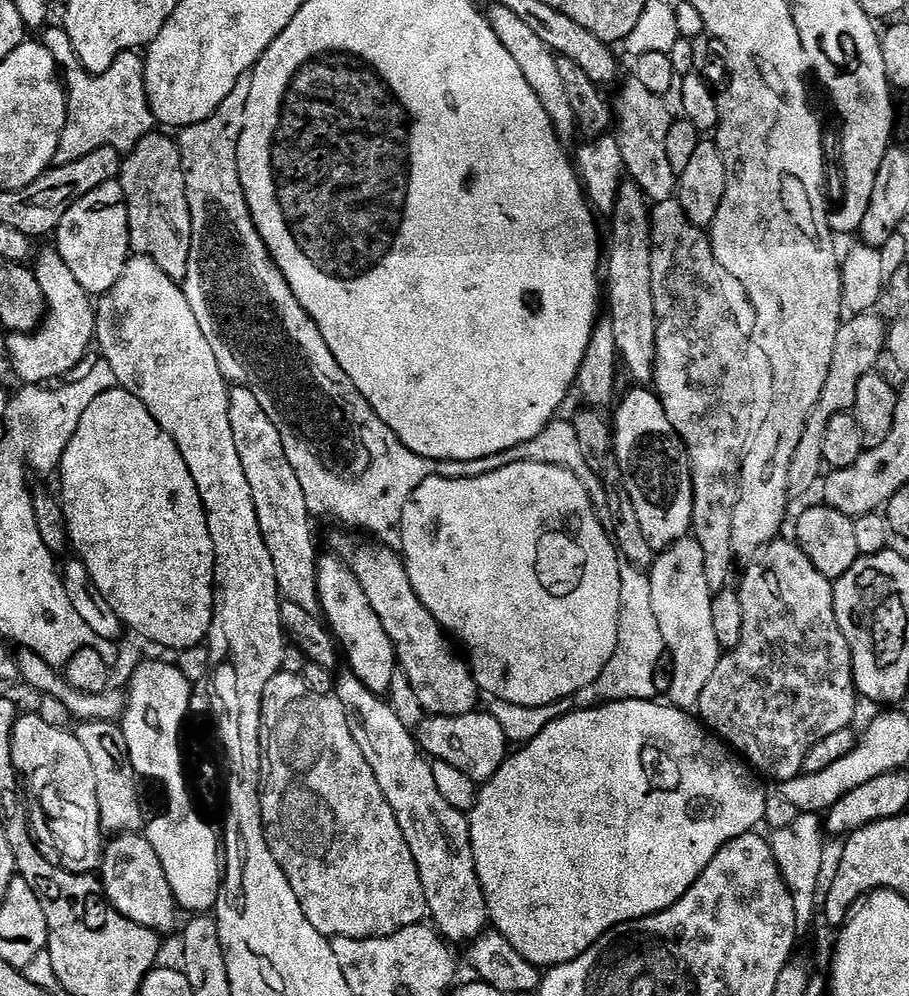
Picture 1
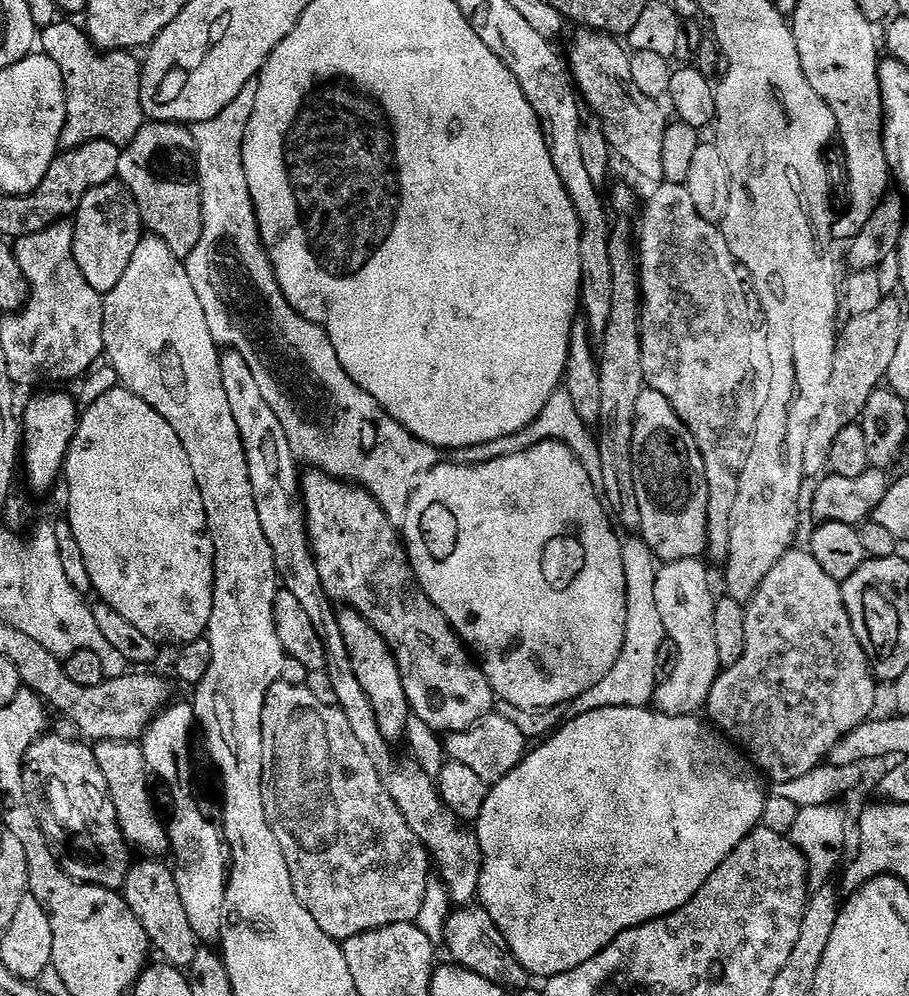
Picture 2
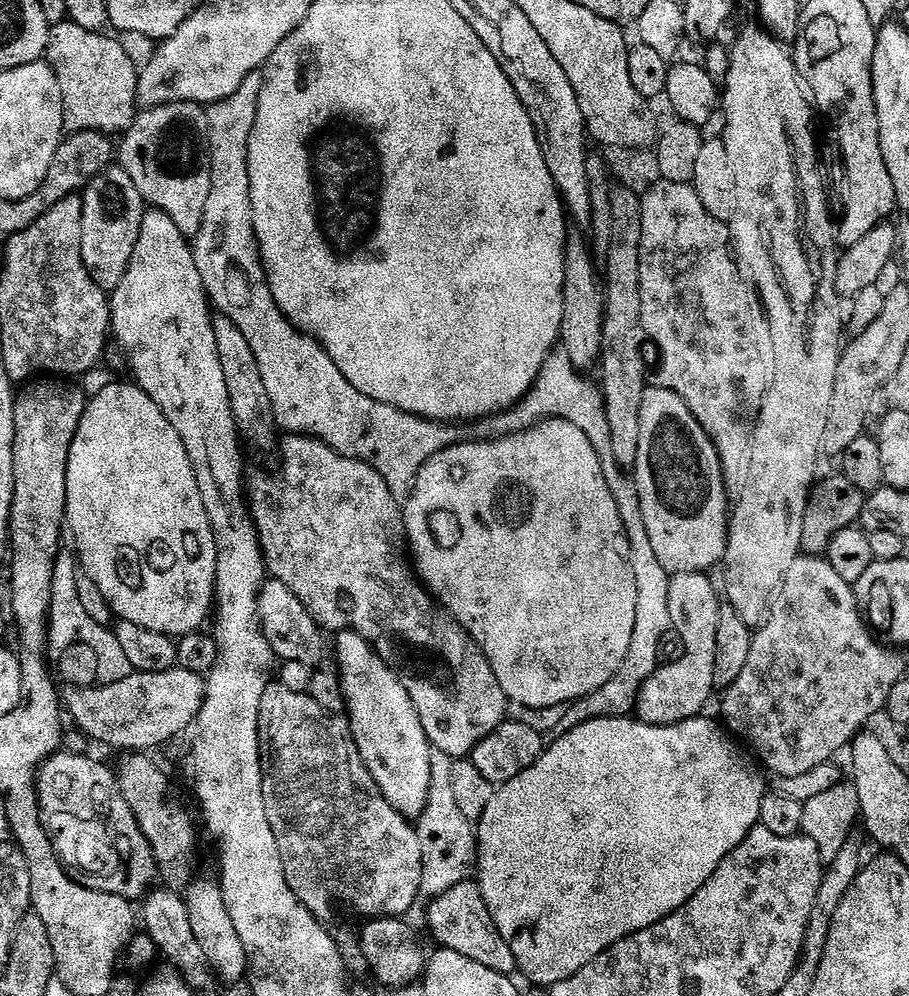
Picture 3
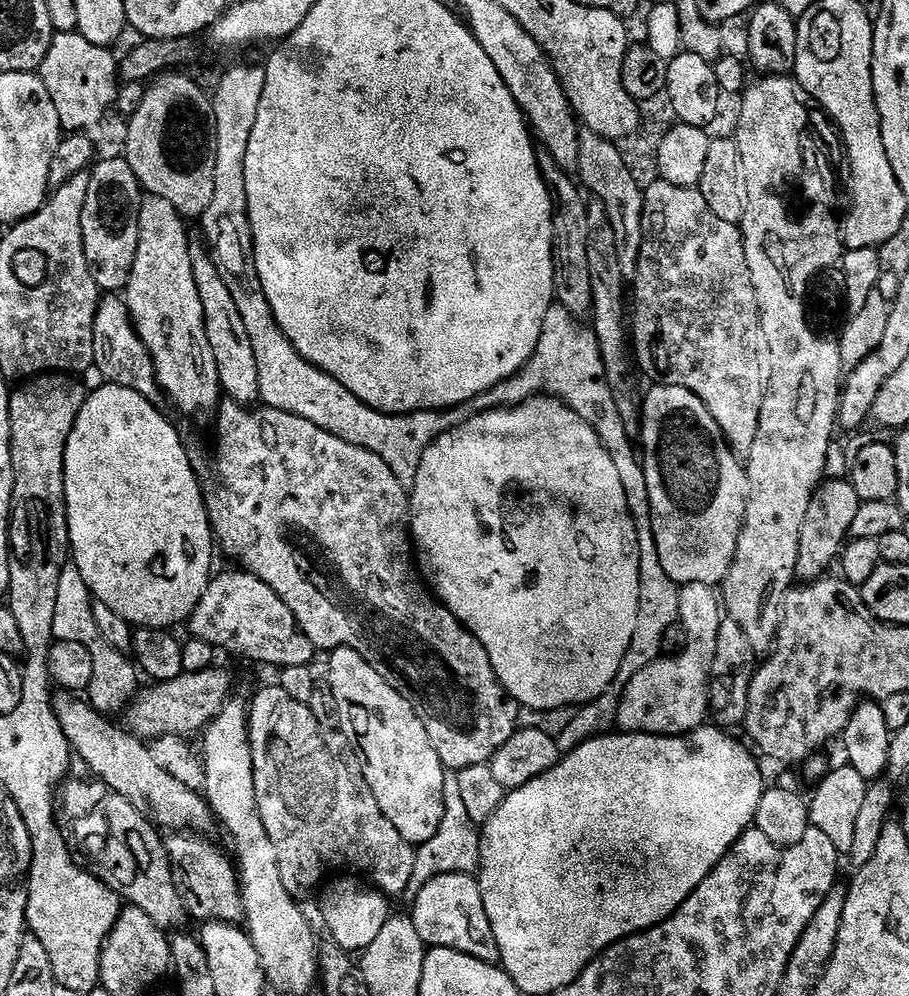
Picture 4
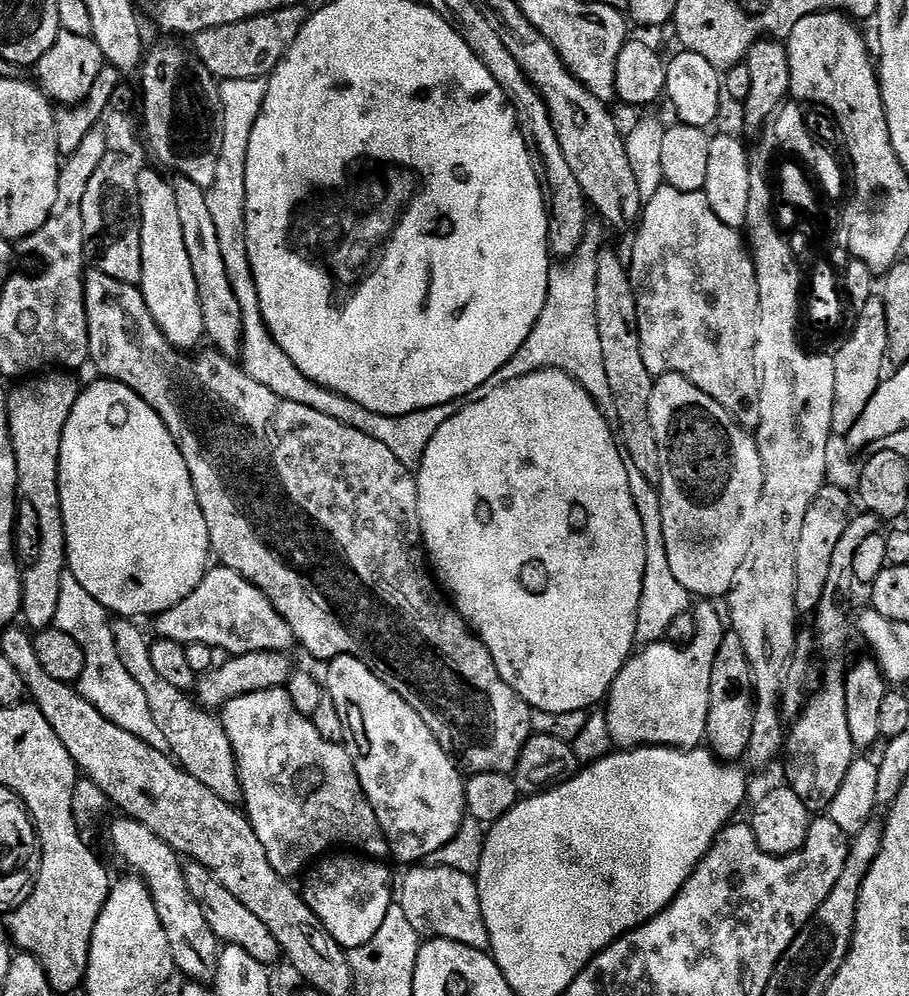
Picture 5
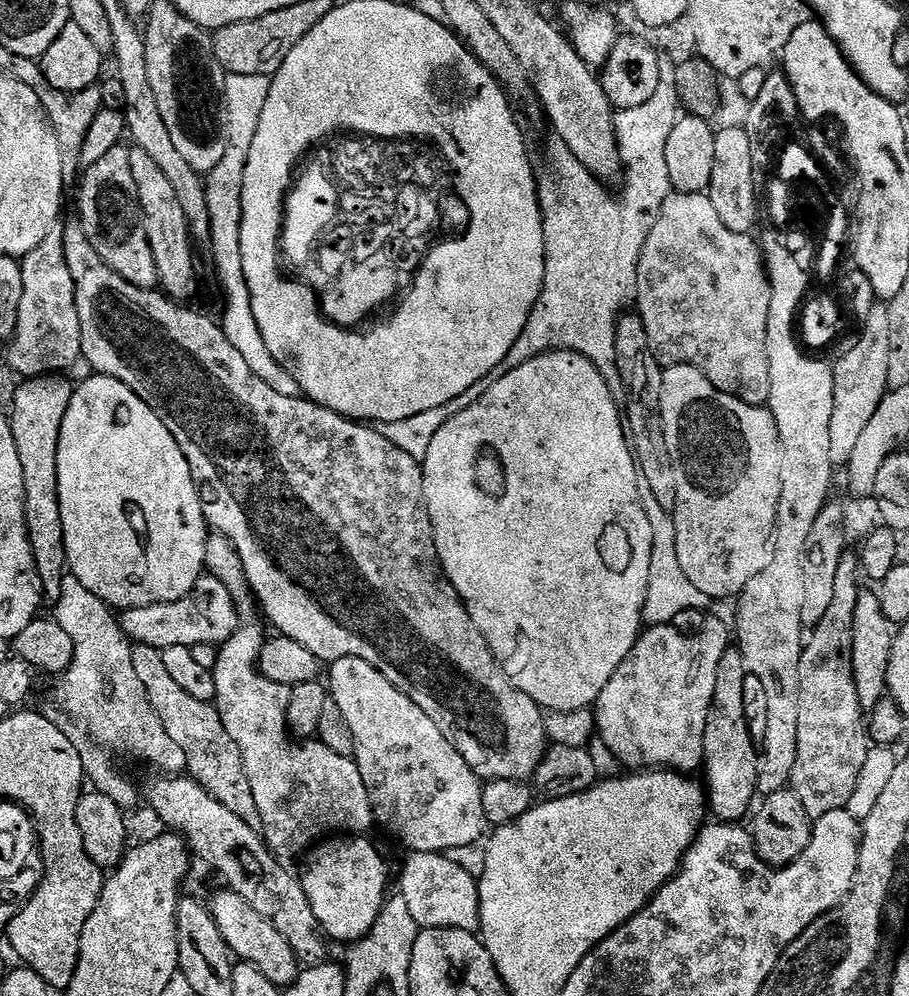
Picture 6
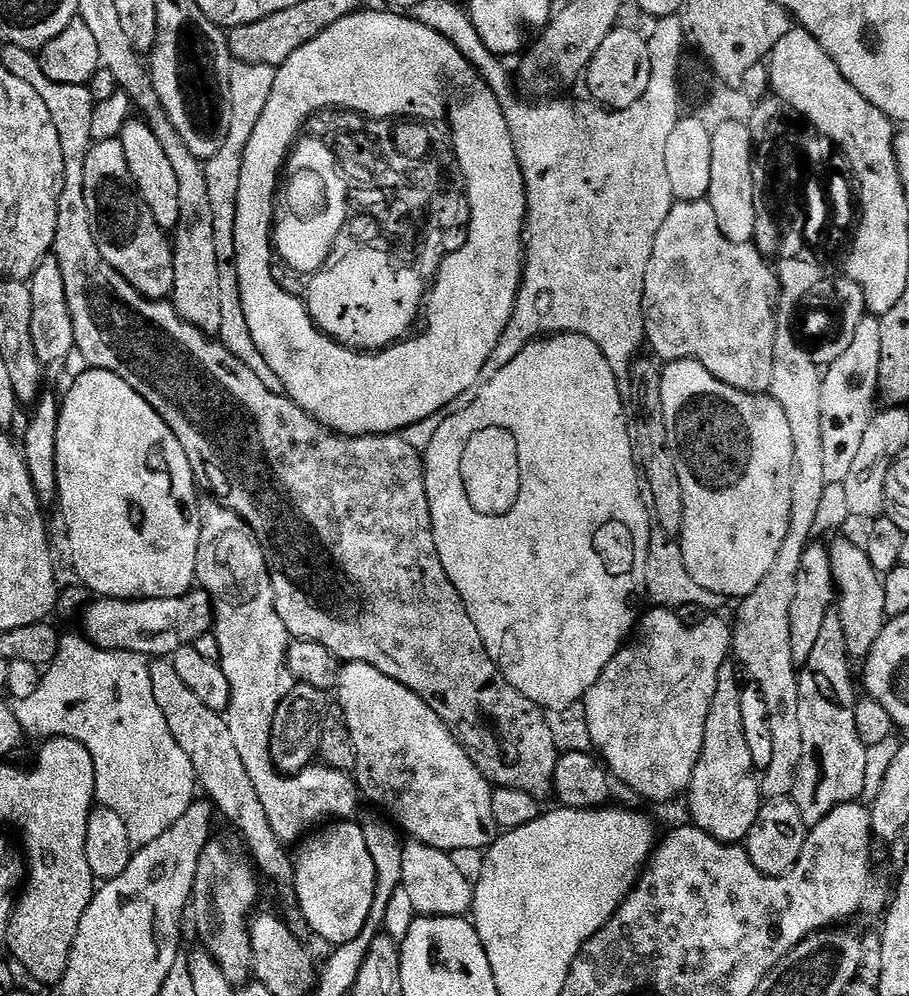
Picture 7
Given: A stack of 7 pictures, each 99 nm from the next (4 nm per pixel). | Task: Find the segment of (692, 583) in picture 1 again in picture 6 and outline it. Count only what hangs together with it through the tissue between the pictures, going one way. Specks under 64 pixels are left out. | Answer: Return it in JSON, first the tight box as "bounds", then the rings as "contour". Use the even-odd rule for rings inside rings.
{"bounds":[594,619,730,774],"contour":[[[705,619],[704,628],[697,636],[683,636],[678,634],[678,630],[674,630],[671,624],[653,624],[645,627],[641,631],[640,636],[636,640],[636,645],[630,650],[630,654],[622,662],[622,666],[618,666],[618,670],[614,670],[614,678],[610,678],[610,682],[606,682],[606,690],[602,690],[602,694],[594,705],[596,714],[596,731],[598,739],[606,742],[606,746],[610,748],[621,765],[628,770],[675,770],[681,774],[692,774],[695,768],[699,769],[704,763],[704,735],[706,734],[706,722],[708,721],[708,711],[712,705],[714,698],[714,682],[718,678],[718,662],[722,662],[722,654],[730,647],[730,628],[723,624],[720,620]]]}

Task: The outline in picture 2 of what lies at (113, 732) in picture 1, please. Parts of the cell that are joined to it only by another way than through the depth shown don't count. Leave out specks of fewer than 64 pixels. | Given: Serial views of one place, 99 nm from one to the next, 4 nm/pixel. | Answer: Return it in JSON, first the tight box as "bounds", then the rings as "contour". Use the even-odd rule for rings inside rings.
{"bounds":[94,740,170,857],"contour":[[[101,740],[95,745],[94,751],[102,776],[106,778],[106,786],[114,802],[120,829],[129,845],[133,849],[141,848],[149,857],[163,857],[163,852],[165,855],[170,848],[168,830],[165,821],[160,821],[160,816],[152,805],[152,796],[148,793],[150,769],[144,757],[143,747],[131,740]]]}

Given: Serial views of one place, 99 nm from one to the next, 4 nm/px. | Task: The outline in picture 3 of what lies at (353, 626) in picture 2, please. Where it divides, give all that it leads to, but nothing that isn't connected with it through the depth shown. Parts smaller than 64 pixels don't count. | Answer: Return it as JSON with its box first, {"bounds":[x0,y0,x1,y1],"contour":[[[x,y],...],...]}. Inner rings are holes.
{"bounds":[334,630,430,818],"contour":[[[351,630],[337,632],[334,640],[336,640],[337,664],[335,667],[338,669],[340,685],[344,691],[346,719],[352,725],[352,736],[362,754],[362,762],[366,762],[366,770],[370,770],[386,802],[390,802],[390,806],[394,806],[398,814],[419,818],[426,810],[426,802],[430,794],[430,745],[426,738],[426,730],[422,730],[418,710],[414,710],[414,702],[410,702],[410,694],[406,694],[406,686],[398,682],[390,666],[382,662],[380,655],[374,652],[357,632]]]}

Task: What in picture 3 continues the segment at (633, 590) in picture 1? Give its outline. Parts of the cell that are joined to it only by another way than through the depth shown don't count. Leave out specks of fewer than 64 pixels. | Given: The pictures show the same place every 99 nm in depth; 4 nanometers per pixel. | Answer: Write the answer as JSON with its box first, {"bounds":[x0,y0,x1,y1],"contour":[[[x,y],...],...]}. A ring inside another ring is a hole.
{"bounds":[550,570,672,740],"contour":[[[663,570],[655,571],[637,571],[638,610],[634,618],[634,638],[630,638],[630,650],[626,654],[622,666],[618,666],[614,678],[610,678],[610,682],[606,682],[606,686],[602,686],[594,694],[572,701],[565,707],[562,718],[558,718],[558,722],[554,722],[552,727],[550,733],[552,740],[562,738],[570,730],[574,730],[591,720],[606,718],[607,716],[628,716],[635,709],[636,700],[640,697],[642,686],[654,675],[660,664],[658,642],[662,642],[662,638],[672,628],[672,619],[668,609],[670,576]]]}

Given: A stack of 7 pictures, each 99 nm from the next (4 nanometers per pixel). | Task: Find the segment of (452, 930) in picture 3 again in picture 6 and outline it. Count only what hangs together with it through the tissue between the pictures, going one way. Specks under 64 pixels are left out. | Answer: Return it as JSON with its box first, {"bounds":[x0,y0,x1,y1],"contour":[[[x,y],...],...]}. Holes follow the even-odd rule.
{"bounds":[398,852,480,932],"contour":[[[413,852],[407,858],[409,860],[400,872],[398,894],[406,898],[406,907],[417,929],[449,928],[476,932],[480,926],[480,885],[477,877],[439,852]]]}

